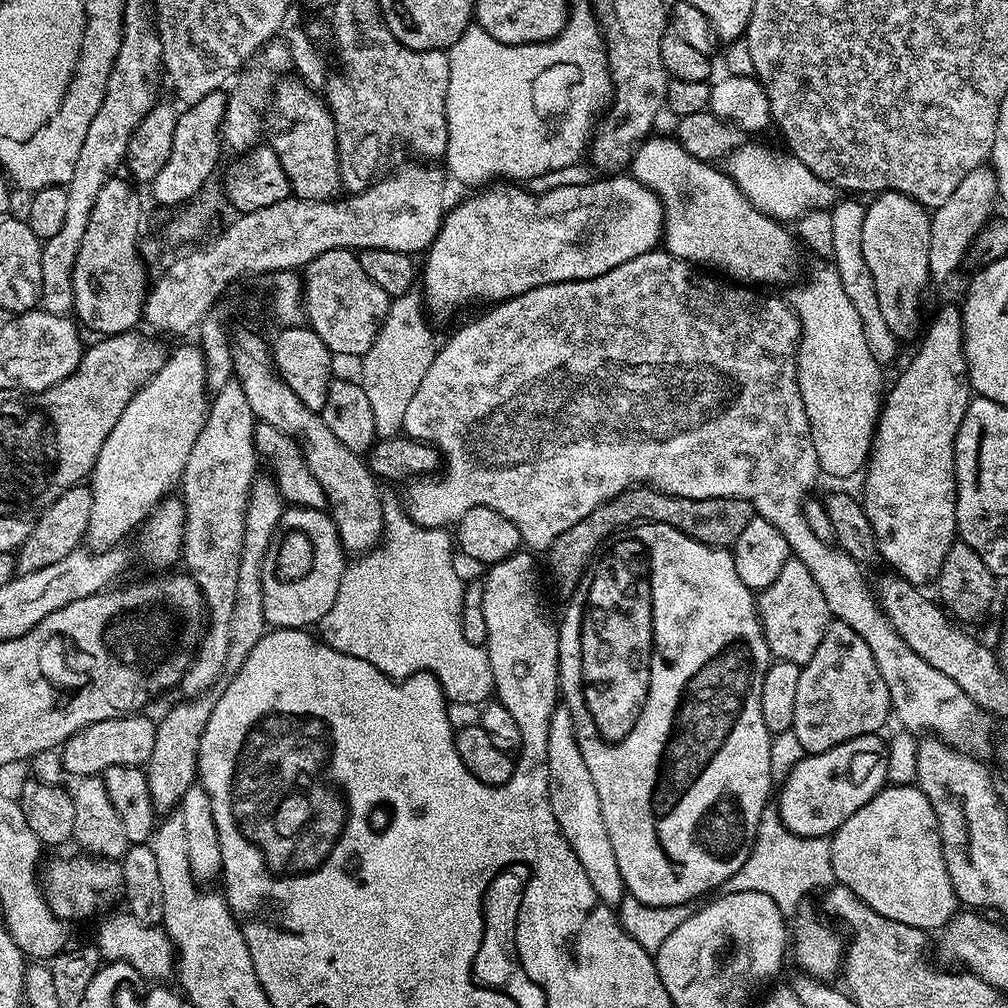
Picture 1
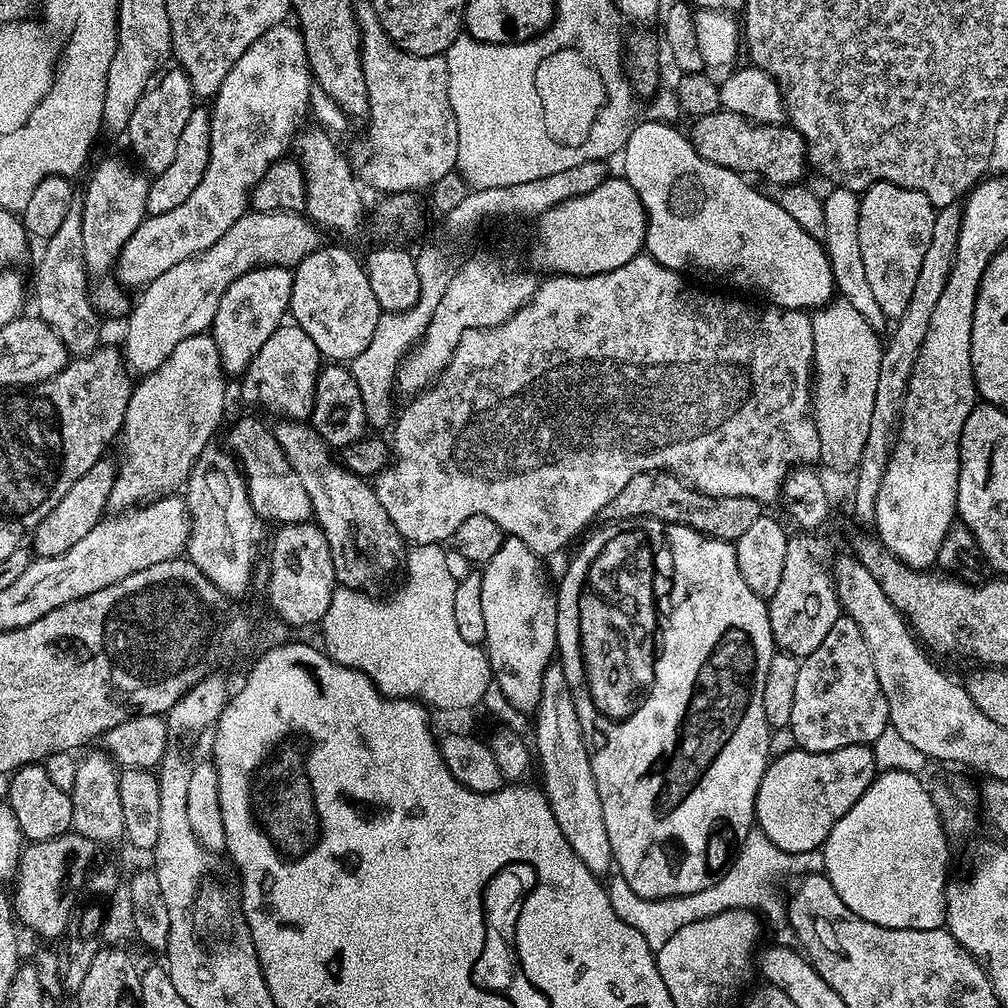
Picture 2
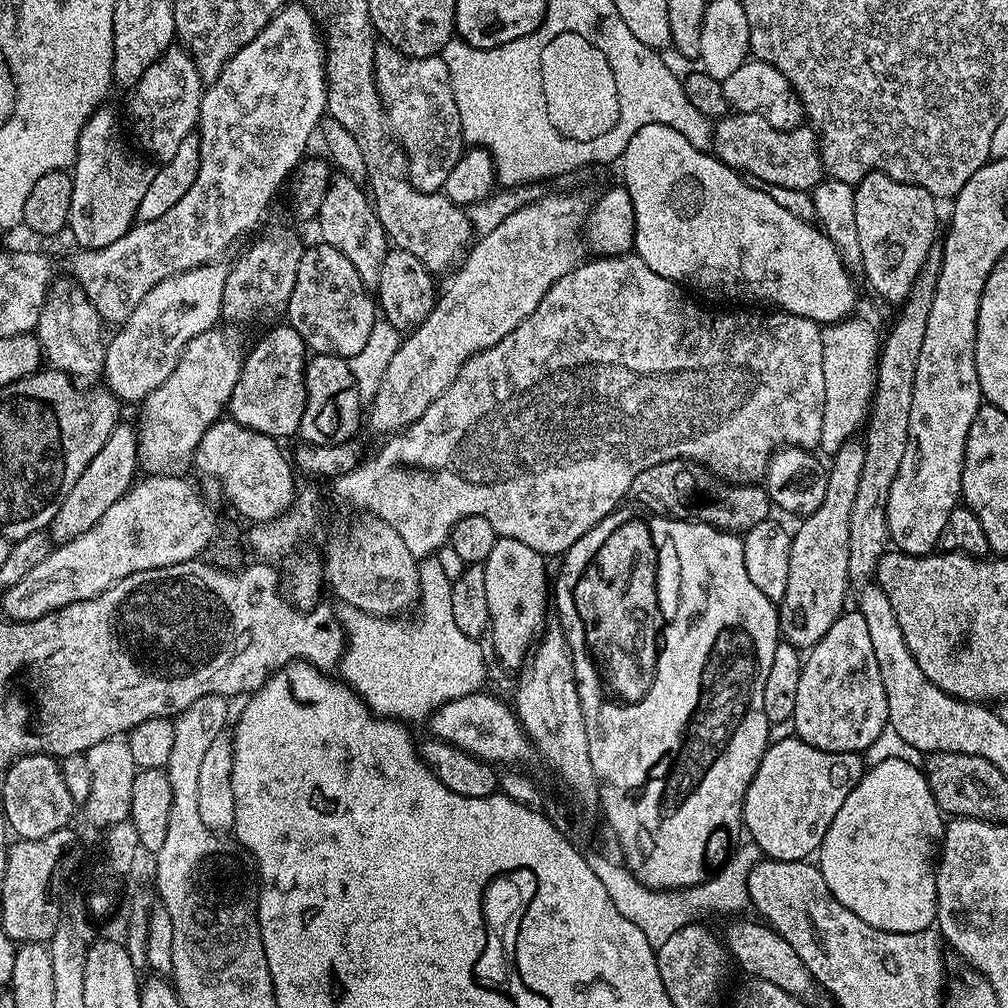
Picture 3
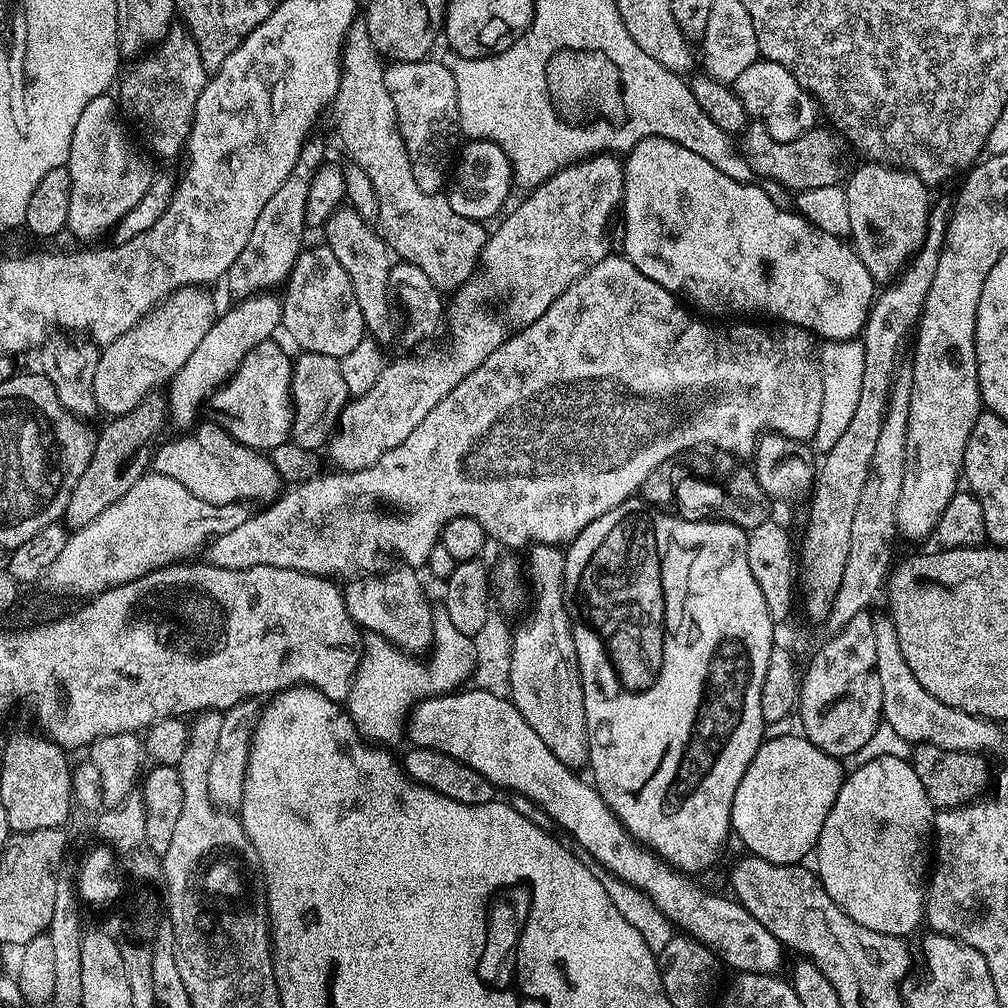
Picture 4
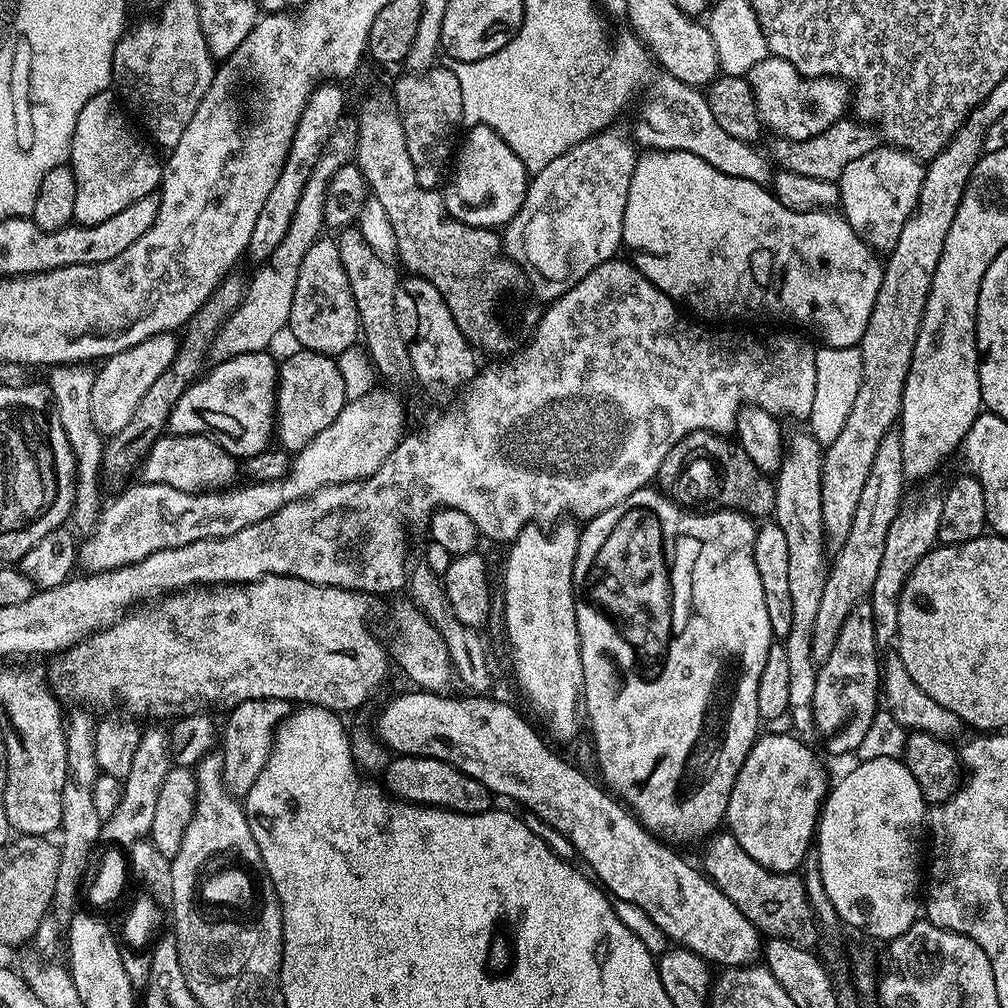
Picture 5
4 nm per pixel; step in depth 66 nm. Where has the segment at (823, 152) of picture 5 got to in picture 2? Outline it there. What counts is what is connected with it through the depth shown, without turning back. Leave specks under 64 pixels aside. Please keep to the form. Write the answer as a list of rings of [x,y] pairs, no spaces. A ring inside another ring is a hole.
[[[721,110],[695,117],[693,124],[696,125],[690,131],[690,139],[694,150],[698,150],[706,162],[714,162],[714,166],[741,174],[757,172],[772,186],[801,183],[805,179],[804,171],[809,171],[808,151],[802,134],[787,123],[755,124],[738,114]]]

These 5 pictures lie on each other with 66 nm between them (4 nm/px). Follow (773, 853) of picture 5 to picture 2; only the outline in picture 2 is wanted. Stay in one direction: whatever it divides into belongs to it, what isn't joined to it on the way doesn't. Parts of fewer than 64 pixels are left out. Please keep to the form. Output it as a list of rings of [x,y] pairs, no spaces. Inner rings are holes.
[[[867,744],[846,746],[842,750],[834,750],[833,752],[806,752],[798,747],[793,748],[790,752],[781,752],[769,763],[768,769],[762,774],[762,782],[758,786],[758,794],[756,795],[755,823],[758,825],[759,831],[764,832],[766,838],[770,838],[770,842],[774,842],[774,846],[778,846],[778,850],[815,852],[823,845],[825,838],[830,834],[830,830],[834,830],[838,818],[842,818],[842,814],[846,814],[846,810],[850,810],[850,806],[854,806],[854,802],[858,802],[858,798],[862,798],[862,794],[866,794],[866,790],[872,785],[872,781],[876,779],[877,775],[876,753]]]

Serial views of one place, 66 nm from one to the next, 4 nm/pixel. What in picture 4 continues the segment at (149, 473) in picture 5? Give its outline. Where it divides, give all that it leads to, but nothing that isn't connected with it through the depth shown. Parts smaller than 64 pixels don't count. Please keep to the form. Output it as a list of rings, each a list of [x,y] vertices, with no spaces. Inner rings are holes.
[[[207,423],[185,431],[177,440],[168,440],[164,445],[161,443],[152,453],[151,471],[182,482],[182,486],[186,486],[194,498],[202,498],[202,502],[238,504],[277,499],[282,492],[282,481],[271,459],[263,451],[235,440],[219,424]]]

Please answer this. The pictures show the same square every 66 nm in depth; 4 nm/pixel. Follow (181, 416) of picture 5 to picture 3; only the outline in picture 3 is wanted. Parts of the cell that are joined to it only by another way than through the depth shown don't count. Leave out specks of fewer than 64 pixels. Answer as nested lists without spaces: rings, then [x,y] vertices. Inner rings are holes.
[[[281,322],[277,328],[270,329],[253,348],[251,345],[247,349],[234,394],[230,394],[226,405],[227,415],[244,428],[258,430],[267,436],[295,437],[300,431],[306,406],[305,367],[304,339],[291,324]]]

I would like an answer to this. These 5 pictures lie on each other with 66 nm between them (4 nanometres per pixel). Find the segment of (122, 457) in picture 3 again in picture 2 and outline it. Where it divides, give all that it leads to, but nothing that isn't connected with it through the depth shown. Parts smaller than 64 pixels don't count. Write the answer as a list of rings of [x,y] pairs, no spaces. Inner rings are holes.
[[[105,458],[94,462],[94,466],[90,466],[90,470],[86,470],[86,474],[82,474],[82,478],[78,478],[70,490],[66,490],[62,502],[58,502],[58,506],[54,506],[54,510],[50,510],[50,514],[46,514],[46,518],[36,524],[31,533],[30,548],[37,557],[66,554],[70,546],[86,538],[86,534],[90,534],[90,530],[94,530],[94,526],[105,519],[110,490],[116,481],[117,465],[113,461],[111,464],[110,460]]]

